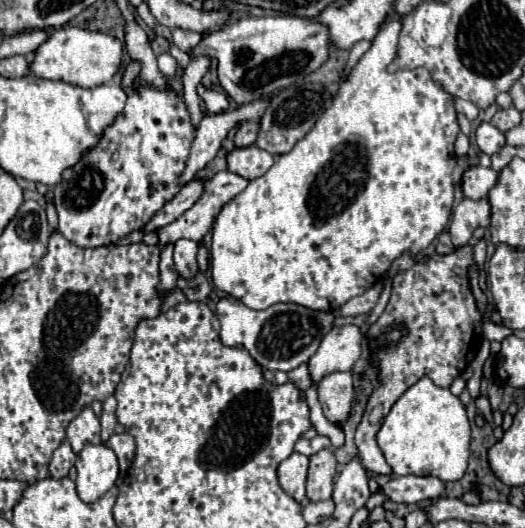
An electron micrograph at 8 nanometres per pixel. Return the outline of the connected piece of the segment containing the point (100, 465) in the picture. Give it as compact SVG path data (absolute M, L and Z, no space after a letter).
M85 445L77 457L77 495L85 503L95 503L117 481L119 465L115 453L105 445Z

